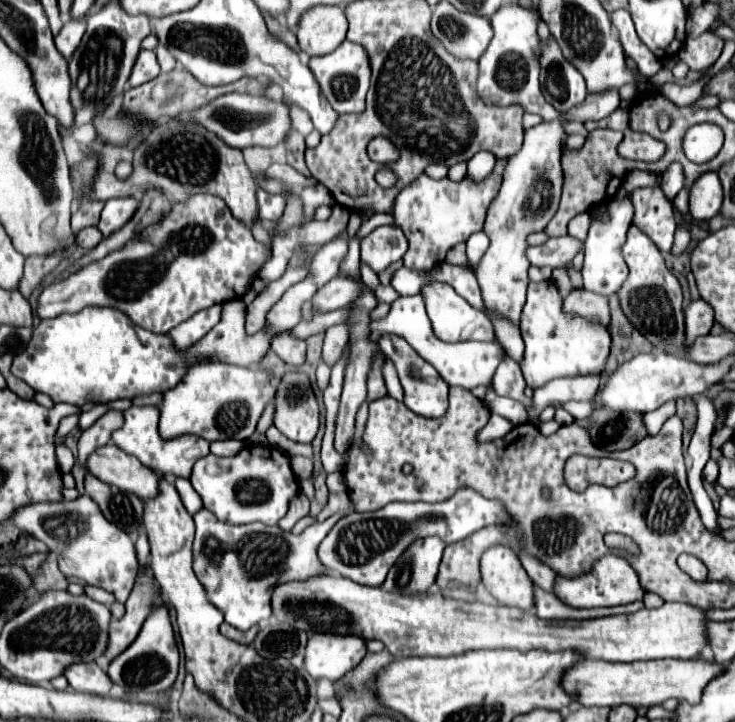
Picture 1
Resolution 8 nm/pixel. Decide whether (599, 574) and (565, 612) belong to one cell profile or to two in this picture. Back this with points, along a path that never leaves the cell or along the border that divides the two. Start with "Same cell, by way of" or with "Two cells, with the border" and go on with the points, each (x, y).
Two cells, with the border (552, 592), (562, 603), (574, 609), (615, 607), (633, 603)

